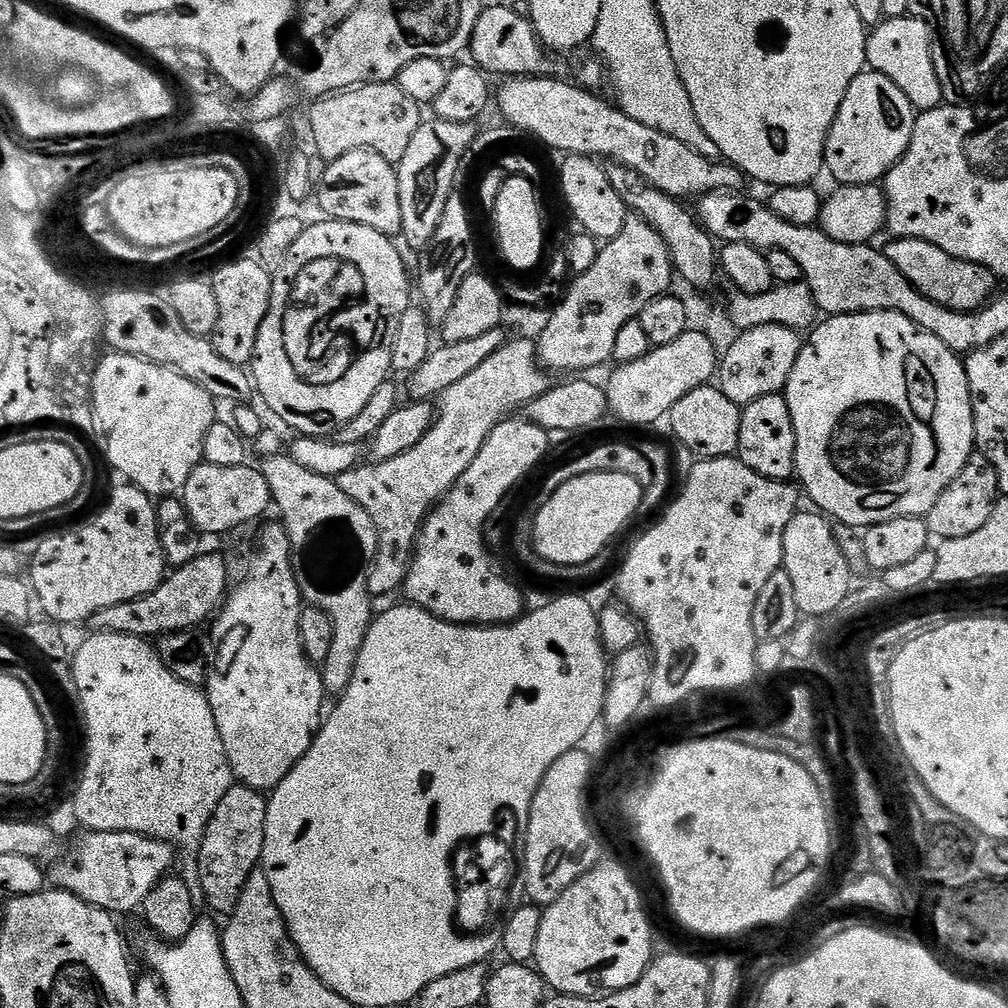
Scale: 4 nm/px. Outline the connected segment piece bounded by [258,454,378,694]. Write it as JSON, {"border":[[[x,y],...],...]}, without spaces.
{"border":[[[290,454],[265,456],[259,461],[258,469],[269,484],[271,503],[275,510],[280,511],[279,519],[292,543],[292,569],[303,603],[322,609],[330,618],[330,626],[334,626],[334,638],[330,654],[326,654],[322,665],[322,675],[325,693],[342,693],[346,686],[350,686],[350,678],[354,678],[358,654],[362,654],[362,642],[366,642],[368,627],[374,619],[374,598],[368,589],[368,576],[372,573],[372,564],[378,554],[378,530],[374,526],[374,518],[370,518],[370,514],[366,514],[366,510],[362,510],[362,506],[358,506],[350,494],[343,492],[333,477],[305,470],[294,462]]]}

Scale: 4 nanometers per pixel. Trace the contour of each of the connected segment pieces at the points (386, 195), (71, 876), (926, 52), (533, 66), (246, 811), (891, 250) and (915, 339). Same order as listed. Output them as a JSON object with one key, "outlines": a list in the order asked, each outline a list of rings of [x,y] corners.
{"outlines":[[[[369,148],[350,150],[342,158],[331,161],[324,177],[318,180],[314,200],[320,203],[325,217],[330,220],[354,222],[358,226],[370,226],[378,234],[389,238],[402,233],[402,197],[398,194],[397,165],[390,163],[382,154]]],[[[89,832],[83,833],[84,840],[80,840],[68,852],[65,860],[60,860],[50,868],[50,880],[57,889],[74,894],[82,898],[90,906],[98,906],[102,910],[119,914],[143,909],[146,894],[158,886],[158,882],[173,871],[172,863],[178,857],[177,849],[165,840],[153,840],[151,836],[130,834],[129,832]]],[[[916,14],[889,16],[868,32],[867,67],[890,78],[890,82],[894,82],[894,86],[898,86],[898,90],[902,90],[902,94],[910,98],[917,113],[928,112],[931,108],[939,108],[945,103],[942,82],[938,80],[934,66],[933,35],[932,25],[921,20]]],[[[485,7],[474,26],[470,45],[471,59],[489,74],[497,72],[500,78],[540,78],[548,68],[546,49],[536,37],[536,31],[527,16],[518,14],[515,7]]],[[[239,782],[233,783],[232,788],[230,790],[226,790],[226,798],[222,798],[222,802],[218,802],[218,810],[214,810],[214,814],[212,815],[212,817],[210,818],[210,822],[206,826],[206,834],[204,835],[204,837],[202,838],[202,842],[200,843],[200,851],[199,851],[198,855],[195,857],[195,860],[197,859],[196,860],[196,872],[198,875],[200,875],[200,892],[201,893],[199,892],[199,895],[202,897],[202,900],[203,900],[202,895],[204,895],[205,902],[208,903],[209,906],[212,907],[214,911],[224,912],[223,914],[230,914],[232,911],[234,911],[236,909],[236,907],[238,906],[238,902],[242,898],[242,886],[246,886],[246,878],[250,878],[250,874],[254,871],[257,871],[257,869],[259,869],[261,867],[260,859],[262,858],[262,846],[264,845],[264,839],[266,838],[266,810],[267,809],[268,809],[268,801],[266,799],[265,793],[258,792],[254,788],[247,788],[245,786],[245,784],[242,784]]],[[[892,238],[889,241],[888,245],[883,245],[884,256],[890,258],[890,262],[898,266],[902,278],[926,294],[930,302],[938,302],[955,312],[976,312],[993,299],[998,278],[986,266],[954,258],[946,254],[946,250],[934,246],[934,242],[922,242],[918,238]]],[[[855,312],[849,316],[828,316],[821,319],[801,343],[798,362],[794,362],[794,370],[790,370],[788,385],[784,388],[782,395],[790,406],[790,418],[794,422],[795,475],[798,480],[800,476],[799,483],[802,488],[802,483],[804,483],[803,491],[806,496],[806,491],[808,491],[809,498],[817,504],[813,505],[825,517],[833,521],[841,520],[842,523],[849,524],[857,530],[872,528],[875,524],[894,518],[927,517],[934,502],[938,502],[938,498],[946,490],[946,486],[950,486],[950,482],[958,478],[958,474],[968,465],[968,460],[974,455],[976,448],[974,410],[963,359],[957,353],[951,352],[941,340],[934,338],[934,334],[923,332],[914,322],[910,322],[910,318],[897,312]]]]}

